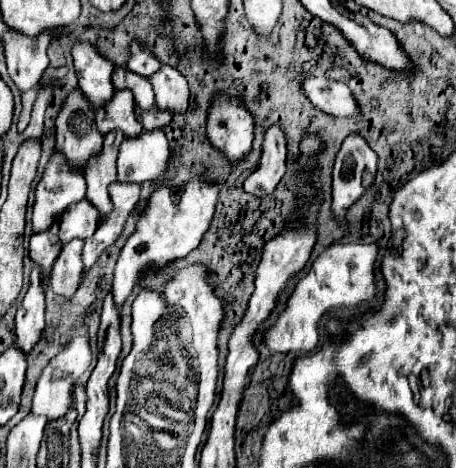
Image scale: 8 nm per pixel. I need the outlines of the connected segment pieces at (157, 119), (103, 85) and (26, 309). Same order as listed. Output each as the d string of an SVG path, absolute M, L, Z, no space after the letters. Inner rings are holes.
M152 108L148 112L140 112L138 120L142 120L144 130L154 130L154 128L166 128L172 122L170 112L160 112L158 108Z
M76 44L74 46L74 70L78 76L80 90L84 92L86 100L90 100L90 106L94 110L102 108L110 96L114 96L112 88L112 64L96 52L90 44Z
M32 270L30 288L16 312L16 344L26 354L32 352L44 330L44 288L40 286L40 270Z

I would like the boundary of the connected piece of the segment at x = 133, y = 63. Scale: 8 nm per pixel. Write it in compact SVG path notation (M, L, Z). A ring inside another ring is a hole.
M134 42L128 68L130 68L130 72L138 72L138 76L150 78L150 76L154 76L154 72L158 72L158 68L162 68L162 64L150 52L146 52L142 44Z

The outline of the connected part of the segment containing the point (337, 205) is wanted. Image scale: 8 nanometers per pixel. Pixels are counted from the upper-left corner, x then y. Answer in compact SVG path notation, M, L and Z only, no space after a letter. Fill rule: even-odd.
M350 134L338 156L336 156L336 164L334 164L334 172L332 172L332 216L344 224L346 222L346 214L350 210L352 204L358 202L358 198L372 186L374 178L376 178L376 160L378 156L374 154L374 150L366 144L366 140L360 134Z

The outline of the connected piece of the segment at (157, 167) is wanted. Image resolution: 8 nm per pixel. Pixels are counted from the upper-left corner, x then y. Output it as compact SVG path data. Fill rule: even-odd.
M162 130L142 132L138 138L126 138L120 146L120 156L118 156L118 180L130 180L132 184L140 186L144 182L162 180L168 170L168 158L170 158L170 148Z

